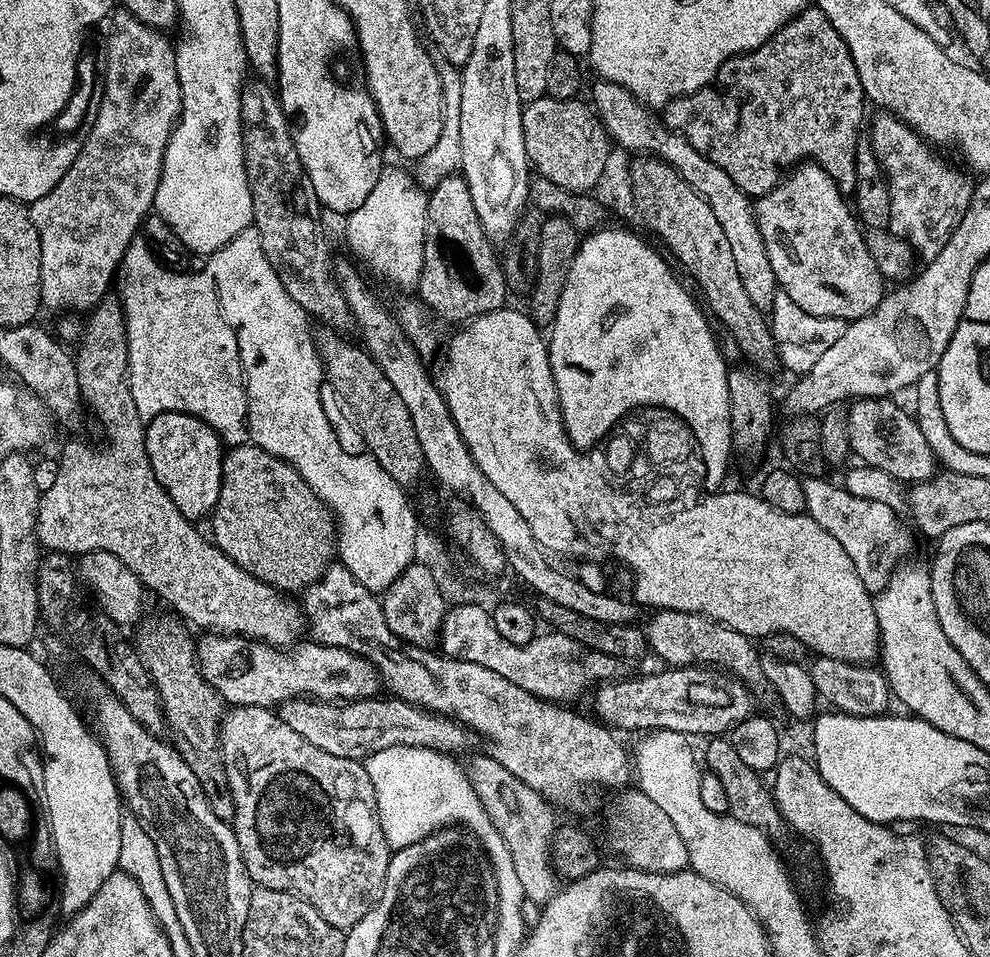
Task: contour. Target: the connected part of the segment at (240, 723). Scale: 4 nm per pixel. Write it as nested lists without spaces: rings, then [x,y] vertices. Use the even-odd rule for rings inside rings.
[[[232,706],[225,711],[224,719],[220,722],[220,752],[224,756],[224,769],[228,785],[234,798],[234,810],[236,816],[230,821],[232,833],[238,838],[238,850],[242,850],[242,862],[248,871],[248,877],[253,885],[262,888],[273,888],[283,892],[292,892],[302,897],[330,926],[341,930],[353,928],[366,914],[376,906],[386,882],[388,873],[388,861],[390,849],[386,838],[382,834],[380,819],[376,813],[376,799],[374,798],[374,786],[370,782],[370,774],[367,767],[359,760],[350,758],[334,758],[334,754],[326,754],[326,750],[318,750],[318,746],[306,742],[302,734],[297,734],[282,722],[282,718],[271,708],[262,706]]]

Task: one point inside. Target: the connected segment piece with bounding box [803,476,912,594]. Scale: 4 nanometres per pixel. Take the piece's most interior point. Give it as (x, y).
(871, 532)

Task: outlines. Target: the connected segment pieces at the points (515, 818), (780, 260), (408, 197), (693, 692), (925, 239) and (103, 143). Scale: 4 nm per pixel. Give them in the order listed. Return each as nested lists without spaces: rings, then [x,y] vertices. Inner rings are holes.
[[[491,754],[474,757],[472,765],[467,765],[466,771],[468,781],[474,786],[474,794],[478,794],[486,814],[490,814],[490,822],[494,822],[494,828],[509,847],[525,899],[529,903],[536,902],[536,905],[542,906],[558,888],[558,874],[551,865],[552,838],[558,827],[558,819],[556,820],[555,814],[552,813],[553,805],[530,786],[526,786],[526,782],[514,778],[514,774],[510,774],[510,770],[506,770],[506,766],[499,764]]]
[[[801,162],[785,175],[777,188],[755,201],[754,211],[762,242],[766,242],[766,254],[770,254],[770,266],[774,266],[779,291],[790,294],[806,314],[851,322],[870,314],[878,302],[882,302],[886,281],[874,258],[870,258],[870,250],[866,250],[864,232],[855,211],[849,201],[847,204],[844,200],[847,200],[845,193],[820,164]]]
[[[381,167],[378,182],[358,210],[347,213],[344,232],[352,252],[369,264],[384,280],[389,280],[404,294],[419,289],[424,261],[424,231],[428,217],[428,192],[421,188],[415,175],[404,168]]]
[[[664,666],[661,669],[661,672],[652,672],[649,676],[632,676],[629,680],[613,678],[601,683],[597,687],[600,689],[592,696],[595,719],[617,729],[665,728],[682,732],[689,738],[716,738],[753,715],[753,689],[743,684],[737,676],[729,676],[727,672],[712,666]]]
[[[876,114],[872,120],[872,136],[870,143],[878,162],[884,168],[884,177],[888,179],[890,190],[890,222],[887,231],[902,238],[917,253],[924,255],[925,261],[933,260],[950,242],[950,234],[954,234],[954,226],[962,222],[966,214],[966,206],[970,206],[970,194],[973,181],[967,180],[956,168],[951,168],[944,160],[935,156],[933,145],[923,140],[919,134],[912,131],[904,121],[891,114]]]
[[[123,10],[113,11],[106,21],[107,28],[108,37],[103,37],[102,40],[104,45],[104,93],[100,99],[98,114],[94,118],[94,126],[86,138],[78,158],[74,158],[70,170],[66,170],[66,174],[62,174],[58,186],[54,186],[54,190],[50,190],[50,194],[46,194],[40,200],[31,201],[28,208],[30,218],[38,230],[38,242],[42,246],[42,258],[40,259],[40,303],[45,309],[53,308],[54,311],[60,312],[59,314],[67,313],[69,311],[67,308],[91,310],[105,296],[109,295],[111,288],[108,287],[111,284],[113,287],[114,277],[117,275],[121,262],[124,261],[124,255],[130,246],[130,242],[138,234],[138,229],[143,225],[146,217],[153,211],[152,203],[154,202],[154,194],[158,190],[158,182],[162,174],[162,162],[166,154],[168,139],[172,133],[172,127],[180,119],[180,83],[178,82],[176,50],[173,41],[168,41],[164,37],[167,35],[163,31],[138,22],[129,12]]]

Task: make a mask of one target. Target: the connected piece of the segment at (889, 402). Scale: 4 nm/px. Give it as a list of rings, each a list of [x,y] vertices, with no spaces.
[[[860,398],[855,401],[856,405],[848,408],[848,447],[853,453],[861,456],[859,458],[865,465],[877,467],[884,470],[894,479],[901,482],[919,482],[931,480],[938,472],[938,461],[935,453],[922,430],[917,424],[915,415],[904,408],[896,405],[897,401],[892,398]]]

